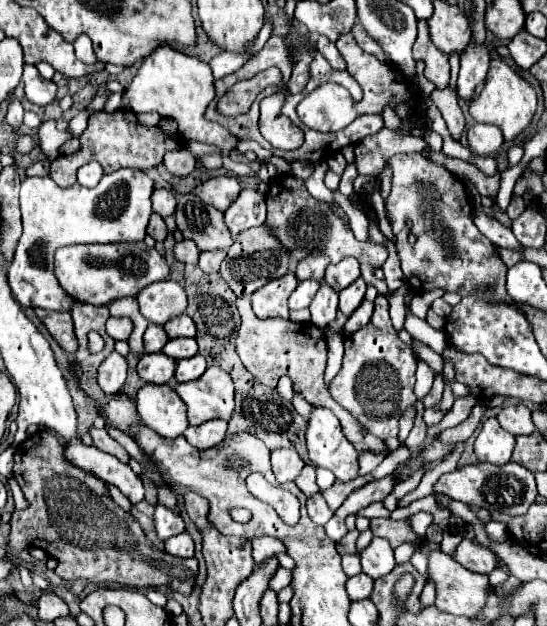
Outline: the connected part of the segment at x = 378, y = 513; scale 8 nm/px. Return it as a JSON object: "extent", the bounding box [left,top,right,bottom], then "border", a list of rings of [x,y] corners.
{"extent":[358,502,390,519],"border":[[[374,502],[363,510],[360,510],[358,514],[369,519],[377,517],[388,518],[390,516],[390,511],[384,507],[382,502]]]}

